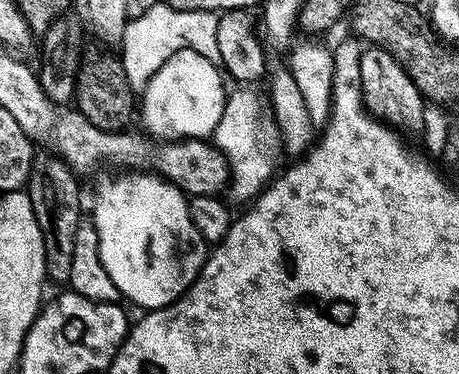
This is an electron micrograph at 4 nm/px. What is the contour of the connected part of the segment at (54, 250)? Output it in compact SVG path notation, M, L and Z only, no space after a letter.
M40 149L33 154L31 175L28 178L26 190L34 207L38 227L42 230L47 280L61 283L61 285L65 284L70 277L75 234L82 222L82 216L80 216L82 199L77 179L79 178L75 171L55 152Z

